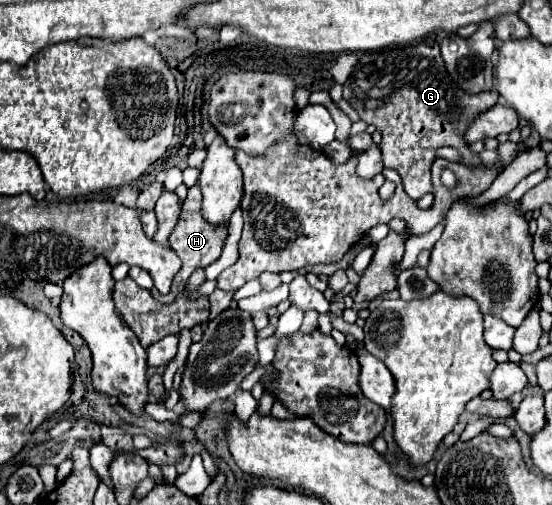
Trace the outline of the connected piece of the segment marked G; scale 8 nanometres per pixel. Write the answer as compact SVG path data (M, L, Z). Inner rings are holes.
M429 38L417 44L363 52L355 70L343 84L343 98L357 110L363 122L373 124L383 134L379 148L385 166L397 170L403 178L405 192L413 200L419 200L423 194L431 192L431 164L439 146L453 146L459 150L463 164L481 164L479 156L469 152L463 132L477 114L495 106L499 94L495 90L479 94L459 90L447 76L439 44Z

